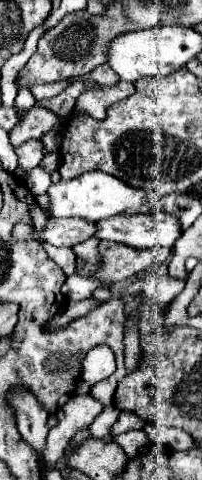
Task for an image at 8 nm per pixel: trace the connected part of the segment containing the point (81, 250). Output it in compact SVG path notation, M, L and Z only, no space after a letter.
M87 238L85 242L79 242L79 244L73 246L75 254L87 262L87 264L85 264L85 270L83 270L83 272L77 272L79 276L89 276L89 274L99 266L97 244L99 244L99 240L95 240L95 238Z

